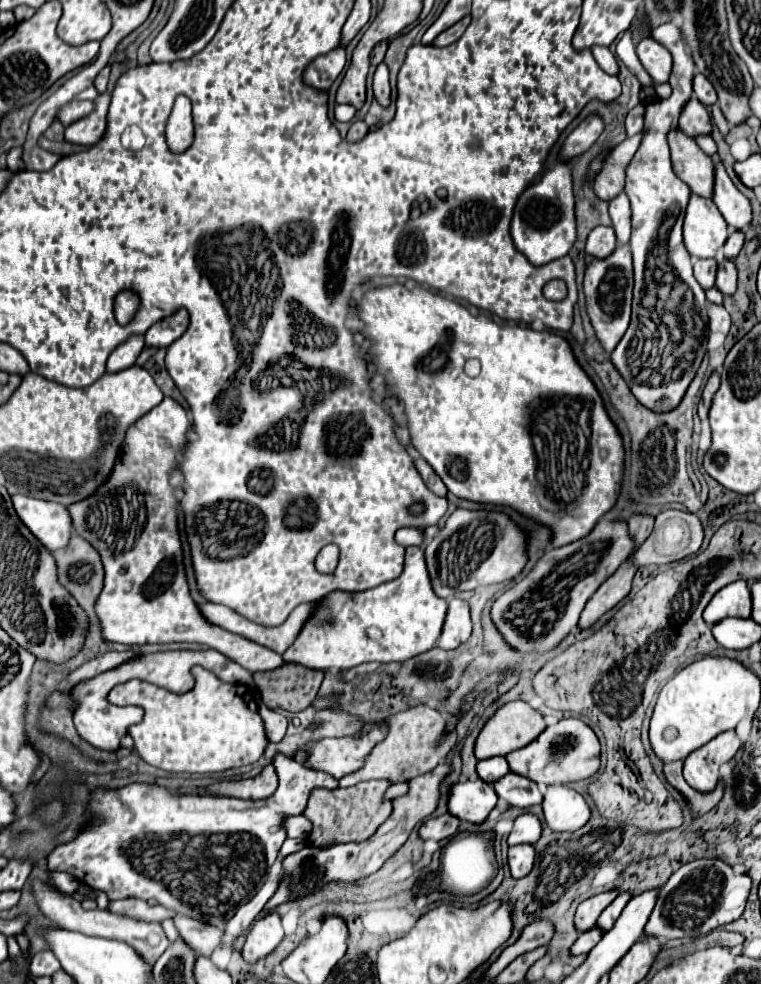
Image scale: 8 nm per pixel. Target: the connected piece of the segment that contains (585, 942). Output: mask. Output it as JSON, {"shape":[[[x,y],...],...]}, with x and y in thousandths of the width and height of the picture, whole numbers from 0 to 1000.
{"shape":[[[778,942],[775,946],[770,948],[762,948],[760,956],[752,960],[752,971],[765,971],[765,968],[773,968],[788,954],[791,954],[791,944],[788,942]]]}

